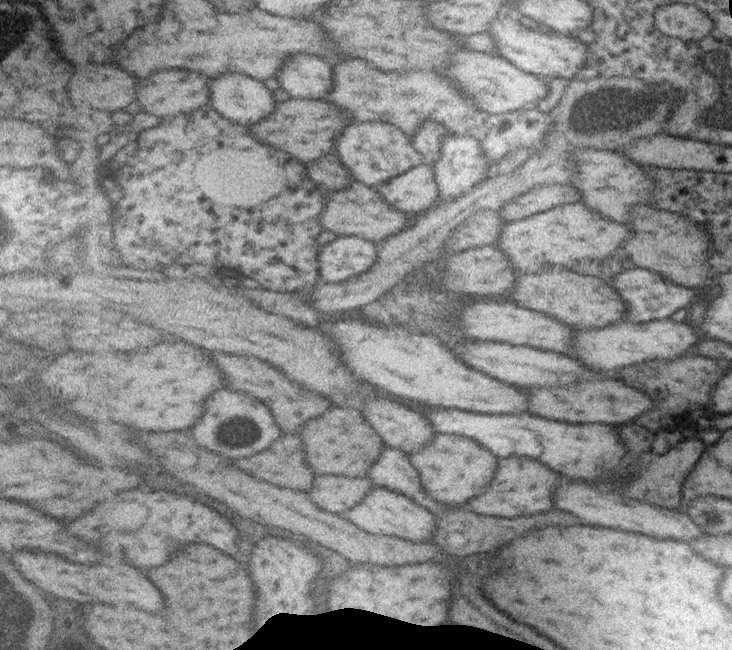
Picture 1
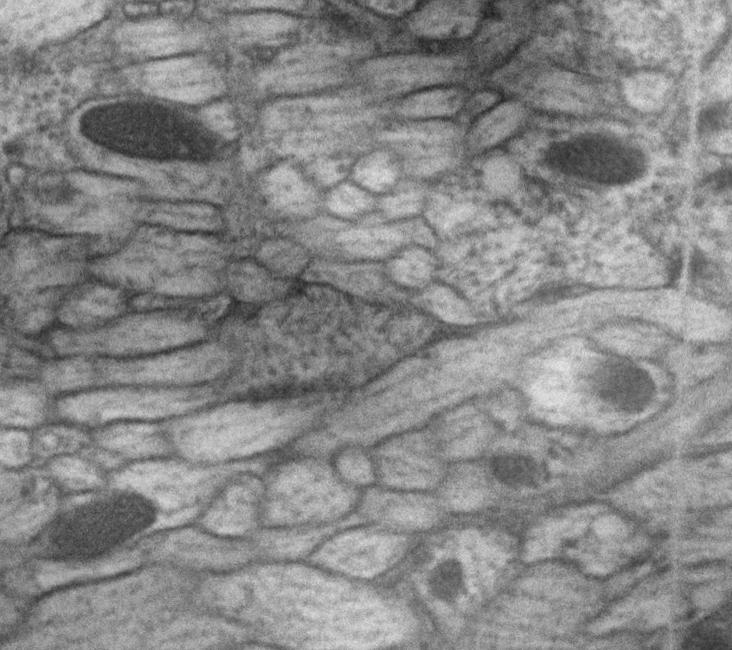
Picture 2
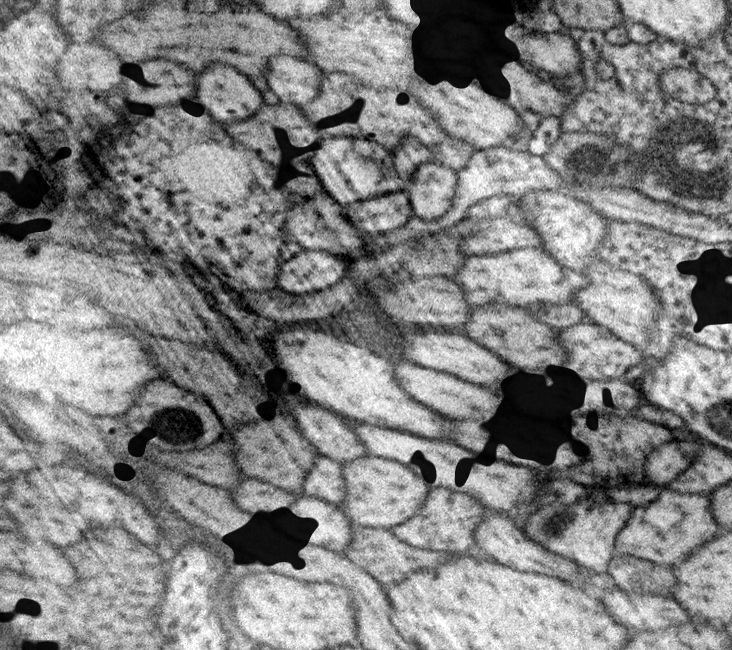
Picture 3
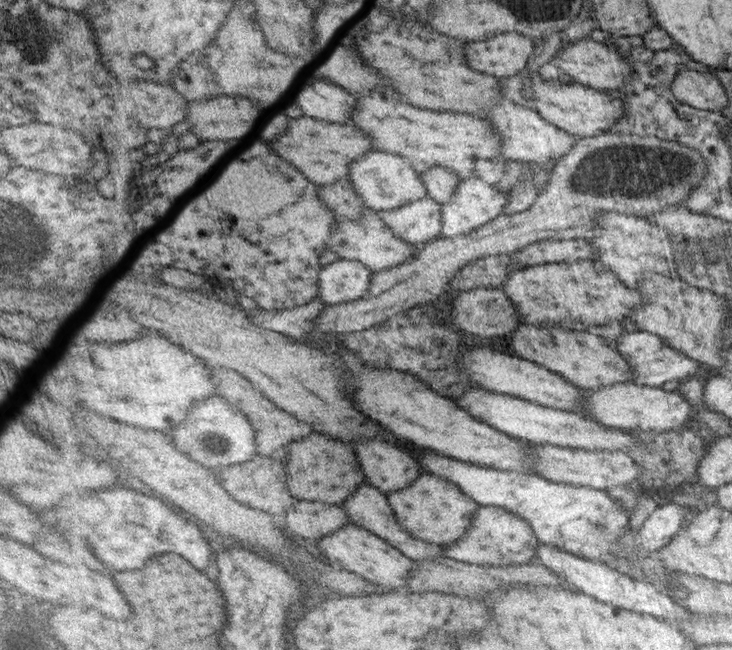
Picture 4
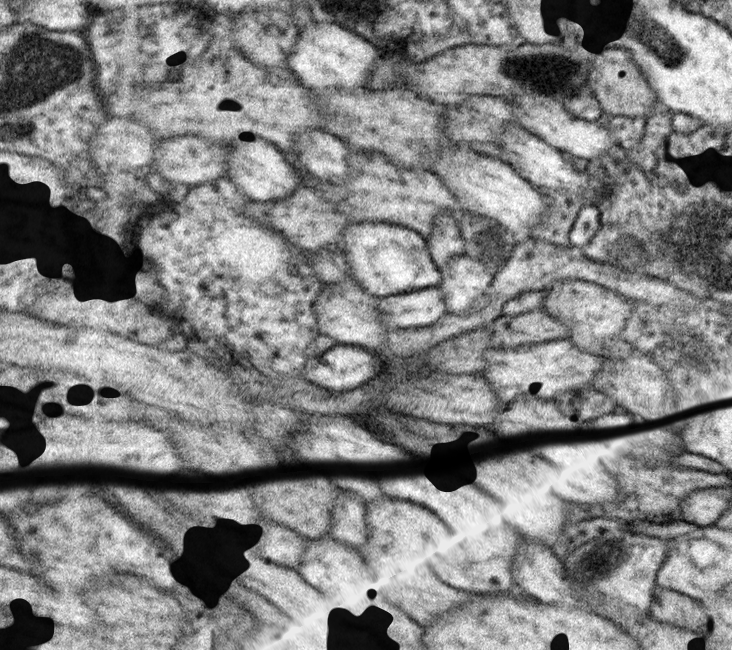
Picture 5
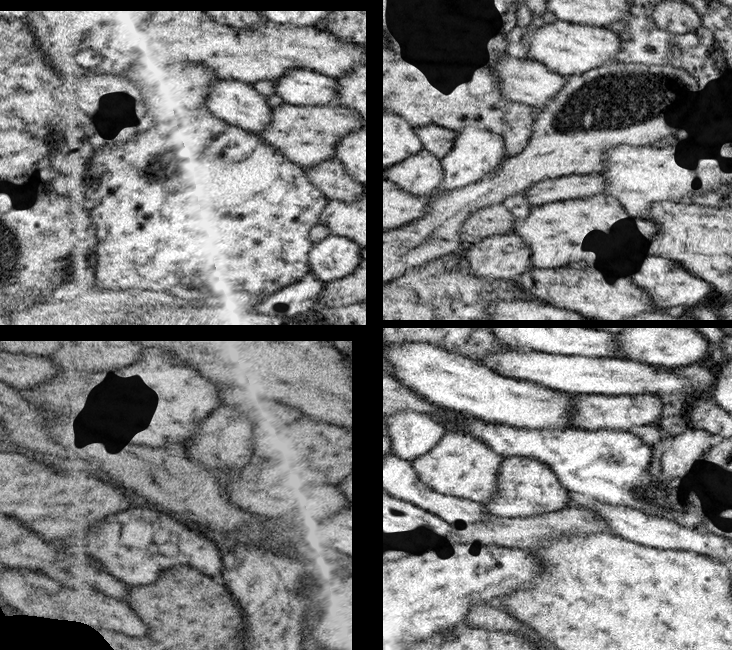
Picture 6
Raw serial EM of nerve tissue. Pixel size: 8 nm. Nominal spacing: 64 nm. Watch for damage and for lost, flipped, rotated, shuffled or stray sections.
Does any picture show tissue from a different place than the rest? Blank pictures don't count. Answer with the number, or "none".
none

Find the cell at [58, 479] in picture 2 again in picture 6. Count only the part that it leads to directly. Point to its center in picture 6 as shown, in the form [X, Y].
[685, 452]

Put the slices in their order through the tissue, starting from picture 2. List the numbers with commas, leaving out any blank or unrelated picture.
2, 6, 4, 1, 3, 5

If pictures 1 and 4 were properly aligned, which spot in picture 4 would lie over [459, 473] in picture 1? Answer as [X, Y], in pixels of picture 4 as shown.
[430, 513]

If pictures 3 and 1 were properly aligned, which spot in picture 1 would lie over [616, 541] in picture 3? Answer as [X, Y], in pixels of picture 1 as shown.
[684, 481]

